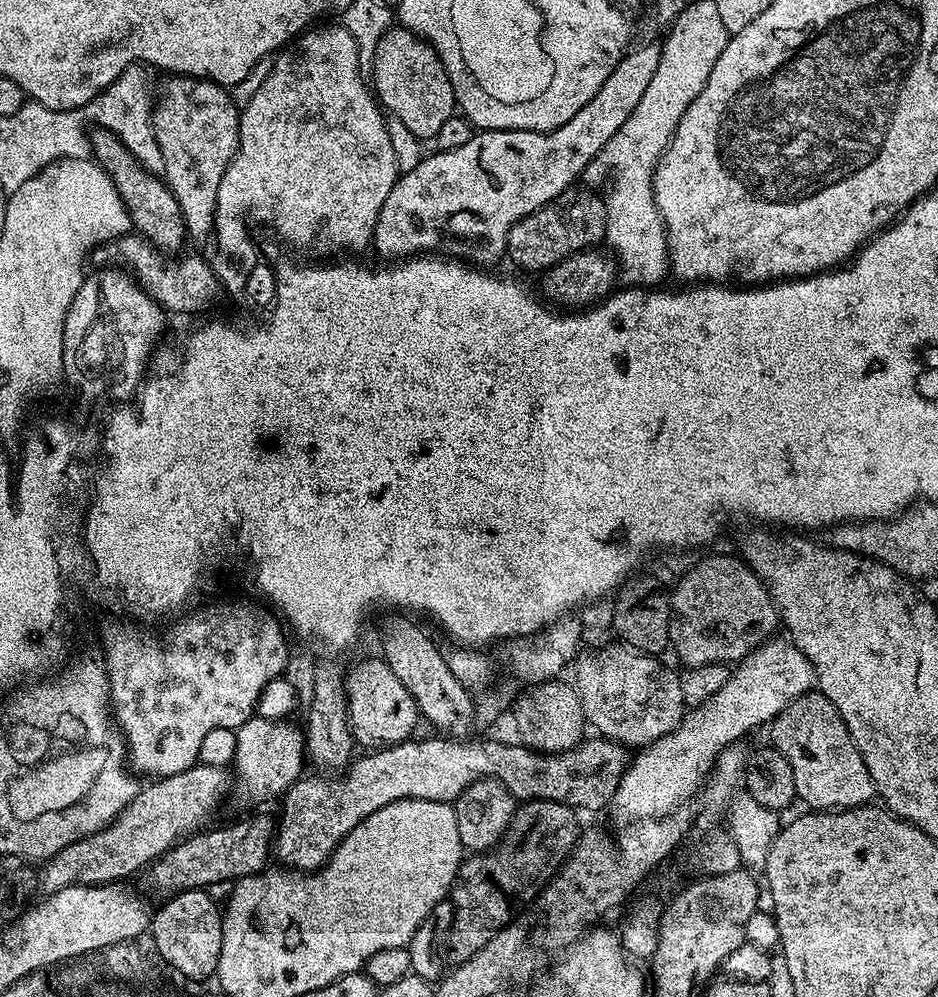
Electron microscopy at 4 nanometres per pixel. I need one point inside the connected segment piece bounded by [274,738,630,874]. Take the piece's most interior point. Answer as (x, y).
(318, 811)

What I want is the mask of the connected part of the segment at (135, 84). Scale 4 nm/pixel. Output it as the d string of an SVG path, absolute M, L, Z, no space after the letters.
M140 66L127 68L106 91L101 92L98 102L90 108L94 125L107 132L112 132L124 144L133 158L151 174L163 173L162 150L158 150L158 140L152 129L152 109L154 95L148 89L148 80L144 77L145 69Z

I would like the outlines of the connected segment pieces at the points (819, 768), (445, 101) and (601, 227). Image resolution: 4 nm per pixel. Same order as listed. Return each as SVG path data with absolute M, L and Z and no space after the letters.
M813 690L799 696L786 710L778 713L770 725L771 743L790 762L794 770L796 795L812 810L843 810L858 808L877 795L870 770L852 740L846 722L824 693Z
M393 26L385 32L376 47L370 75L372 75L372 80L370 76L371 91L374 93L375 99L382 105L383 111L398 118L398 122L403 122L406 130L410 130L410 134L414 134L422 142L435 138L446 120L457 111L456 95L444 69L444 64L440 61L440 55L434 51L427 40L423 40L409 28Z
M580 187L567 188L558 194L558 198L546 202L546 206L514 222L508 232L507 259L512 259L518 267L525 268L528 272L540 274L546 268L553 268L558 261L565 260L572 252L597 247L605 239L608 206L601 193L599 196L588 188Z

